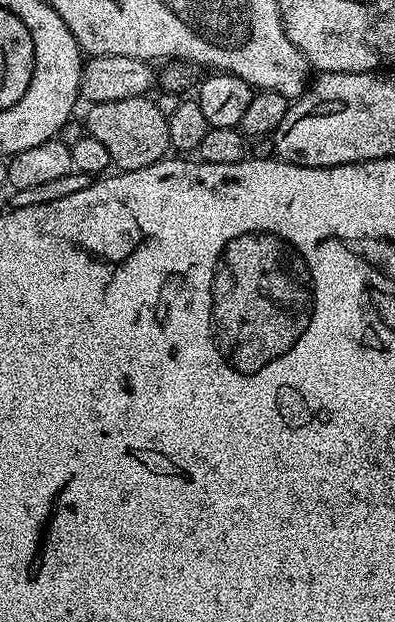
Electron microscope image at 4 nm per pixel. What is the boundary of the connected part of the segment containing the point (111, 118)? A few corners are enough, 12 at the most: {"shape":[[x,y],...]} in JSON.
{"shape":[[152,97],[94,102],[84,129],[118,171],[170,153]]}

